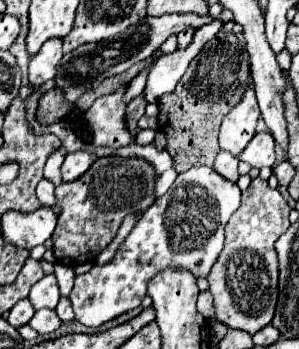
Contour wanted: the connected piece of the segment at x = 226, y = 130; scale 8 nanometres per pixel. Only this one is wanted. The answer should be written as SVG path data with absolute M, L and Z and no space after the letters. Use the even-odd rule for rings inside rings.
M249 79L249 85L241 101L225 115L221 123L221 133L219 133L221 149L231 151L235 157L239 157L239 151L243 151L243 147L247 147L251 137L255 135L255 125L259 115L261 111L255 99L255 89Z

